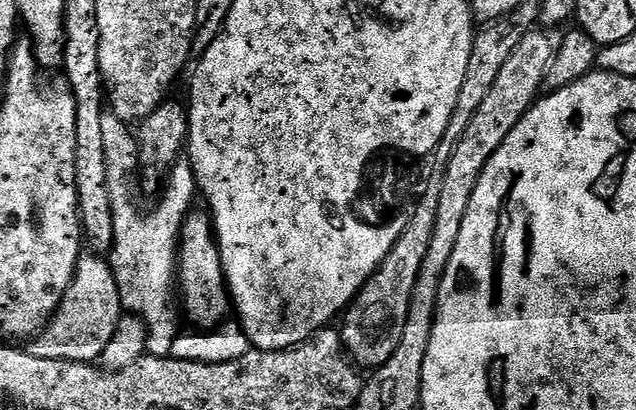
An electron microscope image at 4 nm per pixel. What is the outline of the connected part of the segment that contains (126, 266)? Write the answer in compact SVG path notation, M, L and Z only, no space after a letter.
M106 109L103 117L102 117L102 135L103 135L103 146L106 149L106 155L109 157L109 191L111 192L111 210L113 212L113 243L115 245L115 249L111 254L111 265L113 267L113 273L117 277L117 282L119 289L121 289L121 298L123 300L124 309L128 311L130 315L136 316L141 319L142 322L145 323L147 327L147 350L148 353L154 354L155 356L159 356L160 358L167 358L172 355L174 358L178 358L179 360L191 360L192 362L206 362L207 364L219 364L220 362L226 362L227 360L239 360L239 356L243 356L246 352L251 349L251 343L248 336L245 335L245 327L240 324L234 324L234 326L229 326L230 324L221 324L216 328L206 329L204 332L197 332L201 334L181 334L177 338L177 318L173 315L173 286L175 290L175 283L179 278L179 239L181 237L181 229L185 224L185 219L189 217L191 211L194 209L193 206L193 194L198 193L197 181L193 179L193 167L189 165L188 161L181 160L178 161L175 166L171 170L168 171L167 181L163 186L163 193L161 199L157 202L157 207L154 208L153 214L140 214L137 211L137 202L135 200L135 186L133 184L133 176L136 170L139 170L140 167L140 149L138 139L133 135L133 137L129 134L127 124L122 121L121 118L117 118L113 112L113 110Z

